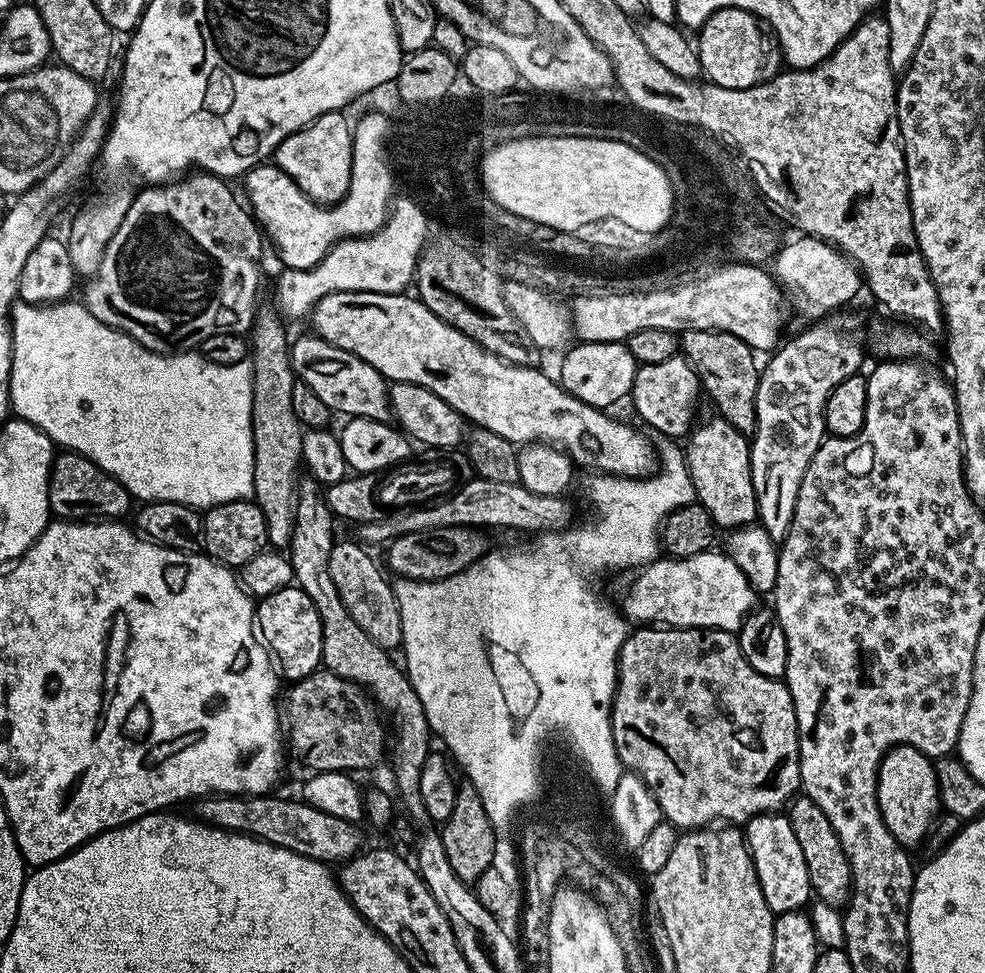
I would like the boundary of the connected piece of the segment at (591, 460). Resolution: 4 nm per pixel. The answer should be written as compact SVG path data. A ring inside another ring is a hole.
M342 292L326 294L321 298L315 307L310 312L310 321L314 327L315 335L321 336L326 342L330 342L334 346L338 346L342 350L346 350L350 354L354 354L358 358L362 358L362 362L370 362L370 366L374 366L374 370L378 370L384 375L384 379L389 382L399 382L401 384L417 384L426 390L430 390L434 394L438 394L438 398L442 398L458 415L464 417L469 425L485 428L486 430L494 430L494 434L499 434L501 438L506 438L511 444L523 446L526 444L551 444L553 448L561 448L566 452L573 465L584 468L592 468L593 473L603 474L606 476L630 476L633 478L643 478L653 475L658 468L658 452L652 444L640 432L635 432L628 424L623 424L620 420L615 420L603 408L595 408L586 402L582 402L578 398L574 398L570 393L560 385L555 379L552 380L540 368L523 368L517 364L508 364L502 358L498 358L494 354L487 352L485 348L480 348L466 334L462 334L454 326L445 324L442 318L434 315L425 304L420 301L415 295L401 293L372 293L372 292Z

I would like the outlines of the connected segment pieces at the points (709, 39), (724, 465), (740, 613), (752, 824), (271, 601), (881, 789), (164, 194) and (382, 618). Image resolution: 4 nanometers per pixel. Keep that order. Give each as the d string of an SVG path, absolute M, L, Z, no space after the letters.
M717 8L708 12L706 22L698 30L700 40L695 41L696 52L700 55L700 71L711 83L742 90L750 86L758 86L764 80L771 80L782 68L782 53L771 28L752 12L741 8Z
M721 415L713 417L713 420L701 419L689 431L686 437L688 445L685 443L682 448L696 500L708 511L717 529L731 530L755 525L758 517L749 437L736 430Z
M709 550L690 558L657 558L635 573L632 585L624 596L622 612L629 621L640 626L667 626L670 628L718 628L725 634L739 633L745 617L755 609L758 594L752 584L730 559L726 552Z
M787 815L753 816L746 824L746 839L755 864L756 876L762 886L763 897L772 912L780 915L805 907L812 896L809 874L798 838L794 838L794 826L790 826Z
M289 586L263 597L256 604L256 624L263 643L270 649L278 665L279 675L285 681L301 680L321 667L324 658L322 618L314 602L310 602L310 597L300 588Z
M909 744L889 748L880 763L876 797L882 818L896 841L908 850L912 850L915 844L916 847L923 845L942 812L933 757Z
M199 170L193 171L191 174L185 175L183 178L177 178L171 182L162 184L154 184L151 186L141 187L141 192L137 191L132 197L132 205L130 210L126 210L126 214L122 218L122 226L118 226L118 234L114 234L114 238L110 238L110 246L106 246L106 250L102 254L102 262L98 266L95 275L93 275L85 284L84 297L82 303L84 307L90 310L90 314L94 314L94 318L98 318L98 322L102 322L111 328L117 328L120 332L124 332L130 338L134 338L142 346L146 346L151 352L157 352L163 356L175 356L178 352L186 352L189 350L199 349L200 343L206 338L211 338L214 334L234 334L235 336L244 336L251 333L252 325L255 322L258 311L258 304L256 299L260 296L260 240L262 241L262 232L258 227L251 211L243 203L242 205L236 201L236 196L227 188L225 181L219 176L211 176L208 172L201 172Z
M341 539L330 550L330 578L334 578L334 586L338 586L338 594L346 610L350 610L350 618L354 618L354 622L358 622L358 626L362 626L362 630L378 642L378 646L385 650L399 649L402 644L402 622L393 585L390 580L388 584L384 577L385 569L380 569L372 561L368 553L371 551L363 543L353 540Z

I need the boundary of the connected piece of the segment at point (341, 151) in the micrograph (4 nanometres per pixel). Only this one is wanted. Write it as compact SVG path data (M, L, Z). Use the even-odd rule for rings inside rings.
M337 110L322 114L314 122L310 122L304 128L299 128L294 134L287 136L274 153L274 163L276 167L282 169L284 173L304 191L311 200L325 206L336 204L348 193L350 178L352 177L352 133L353 125L348 124L343 111Z

